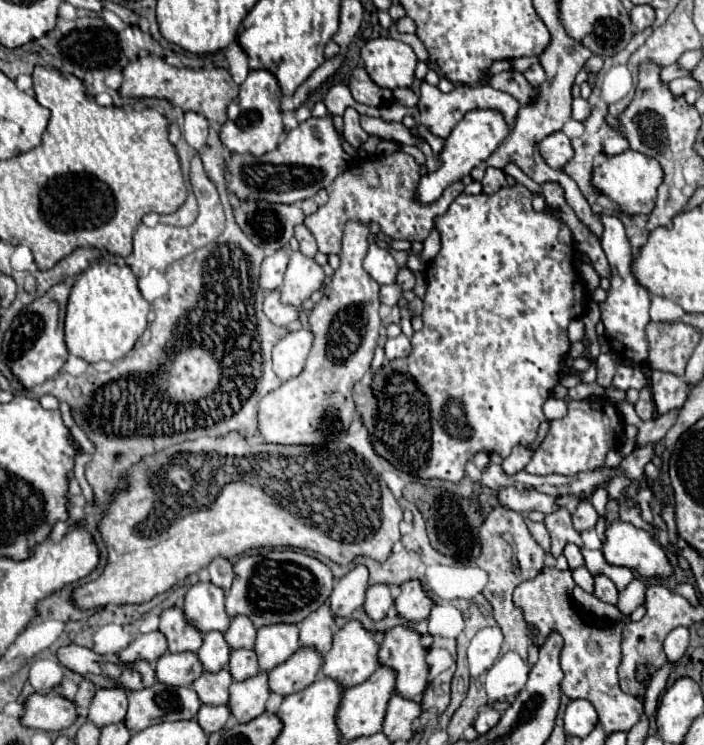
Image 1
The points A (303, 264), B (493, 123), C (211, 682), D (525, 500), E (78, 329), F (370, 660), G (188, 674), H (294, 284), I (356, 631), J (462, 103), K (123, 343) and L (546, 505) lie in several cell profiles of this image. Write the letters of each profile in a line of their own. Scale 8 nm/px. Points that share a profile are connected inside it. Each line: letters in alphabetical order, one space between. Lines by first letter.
A H
B
C
D L
E K
F I
G
J

